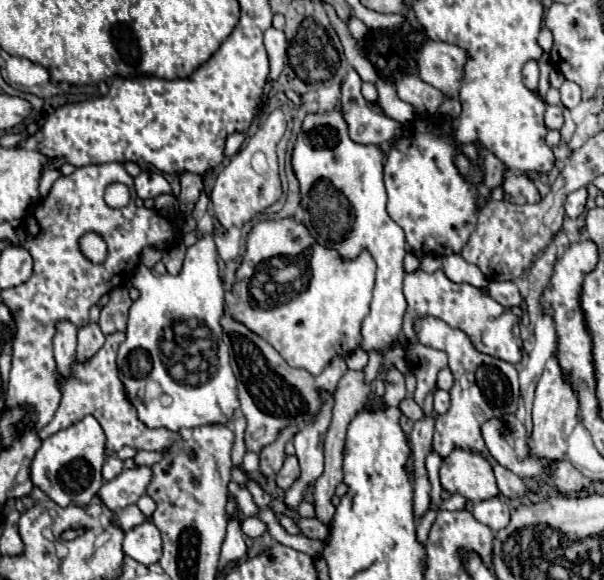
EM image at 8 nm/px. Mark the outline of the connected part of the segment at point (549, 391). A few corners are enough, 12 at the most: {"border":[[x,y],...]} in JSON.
{"border":[[552,355],[538,379],[534,431],[536,457],[566,457],[578,423],[568,373]]}

